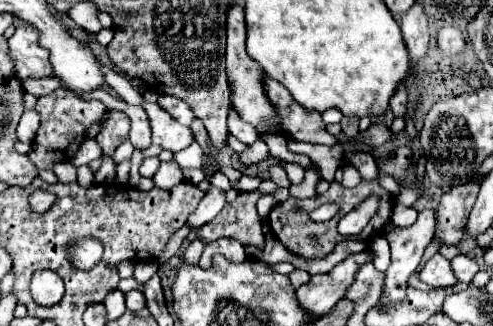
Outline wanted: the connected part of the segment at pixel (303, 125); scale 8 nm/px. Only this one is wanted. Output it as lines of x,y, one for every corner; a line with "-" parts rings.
265,78
265,90
269,100
275,102
275,108
279,110
281,118
281,128
289,134
289,138
309,144
337,144
337,138
325,130
321,114
305,110
301,104
297,104
289,90
283,88
283,84

